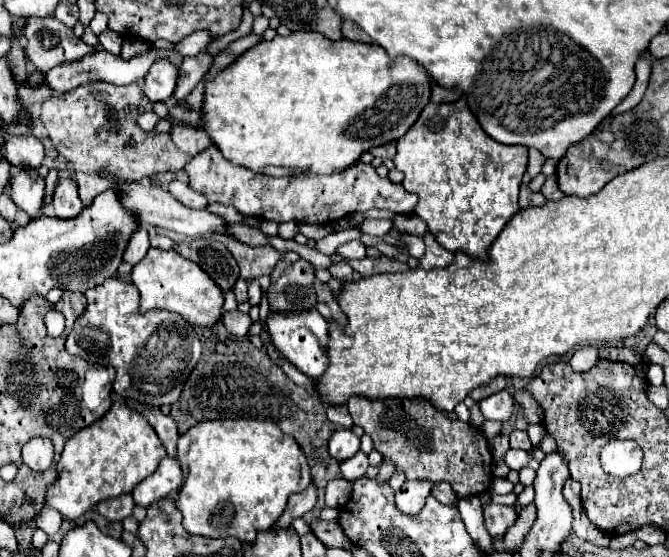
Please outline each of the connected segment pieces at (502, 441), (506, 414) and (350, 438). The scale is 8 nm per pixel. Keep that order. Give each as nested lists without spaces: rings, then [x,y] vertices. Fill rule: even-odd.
[[[496,435],[492,441],[490,441],[490,447],[492,447],[492,453],[494,453],[494,459],[502,459],[506,455],[506,451],[510,449],[509,436],[508,435]]]
[[[504,389],[498,391],[496,395],[490,395],[488,399],[482,399],[480,403],[480,411],[484,415],[484,419],[492,419],[492,421],[508,421],[512,417],[512,409],[514,409],[514,399],[512,395]]]
[[[338,429],[332,435],[328,449],[336,461],[346,461],[360,449],[360,439],[350,429]]]

